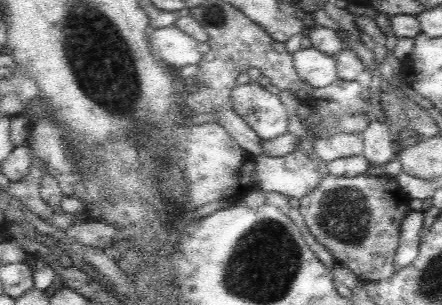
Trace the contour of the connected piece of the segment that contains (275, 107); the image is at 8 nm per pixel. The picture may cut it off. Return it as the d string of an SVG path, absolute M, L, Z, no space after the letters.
M256 80L236 85L231 90L231 103L248 126L268 141L287 132L290 115L278 95L270 93Z

